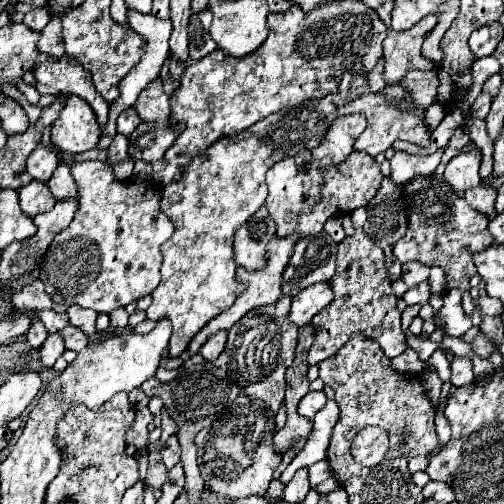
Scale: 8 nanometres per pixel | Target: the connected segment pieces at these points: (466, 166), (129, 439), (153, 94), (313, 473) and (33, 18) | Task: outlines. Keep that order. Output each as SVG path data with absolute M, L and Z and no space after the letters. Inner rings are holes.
M471 142L447 164L443 176L453 186L455 192L463 194L467 188L473 188L475 184L481 182L479 164L481 164L481 148Z
M143 408L143 410L137 410L137 416L135 416L135 422L131 424L131 428L127 430L127 436L125 436L125 442L135 446L137 450L145 450L147 448L147 436L149 436L149 430L147 430L147 424L153 420L153 414L149 412L149 408Z
M155 80L151 82L137 98L135 106L133 106L141 120L145 122L163 122L167 120L167 116L171 114L171 108L169 108L169 96L163 92L163 84L161 80Z
M321 460L321 462L313 464L313 466L309 466L311 486L315 486L315 484L319 484L319 482L331 478L331 476L333 476L333 474L331 474L331 468L329 468L329 462L327 462L327 460Z
M35 8L29 14L25 14L25 18L23 18L23 22L35 32L41 32L49 20L51 20L51 14L47 8Z

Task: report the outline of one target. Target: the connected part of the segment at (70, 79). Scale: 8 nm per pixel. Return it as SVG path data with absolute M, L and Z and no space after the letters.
M39 54L33 66L33 74L39 94L75 94L95 110L101 128L107 124L109 104L97 94L91 82L91 72L87 72L77 60L71 60L67 54L61 58Z

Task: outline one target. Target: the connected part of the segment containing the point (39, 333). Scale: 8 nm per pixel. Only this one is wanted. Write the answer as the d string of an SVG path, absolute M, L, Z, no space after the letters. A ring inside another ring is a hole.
M35 322L35 324L29 328L29 332L27 332L27 340L29 340L29 344L31 344L33 348L41 348L47 336L49 336L49 334L47 334L47 328L45 328L41 322Z

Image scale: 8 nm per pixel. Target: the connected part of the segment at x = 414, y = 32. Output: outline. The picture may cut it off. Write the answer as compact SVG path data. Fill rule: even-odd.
M427 16L419 24L415 24L411 30L405 30L405 32L391 30L387 34L383 42L383 48L385 48L383 78L387 84L401 82L409 70L431 70L433 68L433 62L421 56L421 44L425 36L435 28L435 24L437 24L437 18Z

